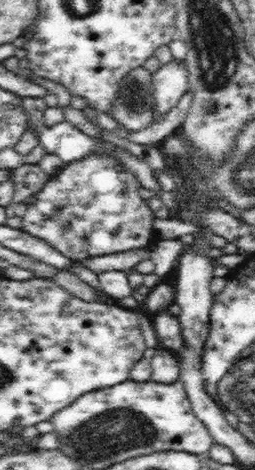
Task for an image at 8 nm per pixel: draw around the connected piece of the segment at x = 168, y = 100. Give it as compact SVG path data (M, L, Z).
M173 60L157 69L152 75L152 95L154 97L154 120L162 118L172 110L182 95L189 91L187 61L184 63Z

